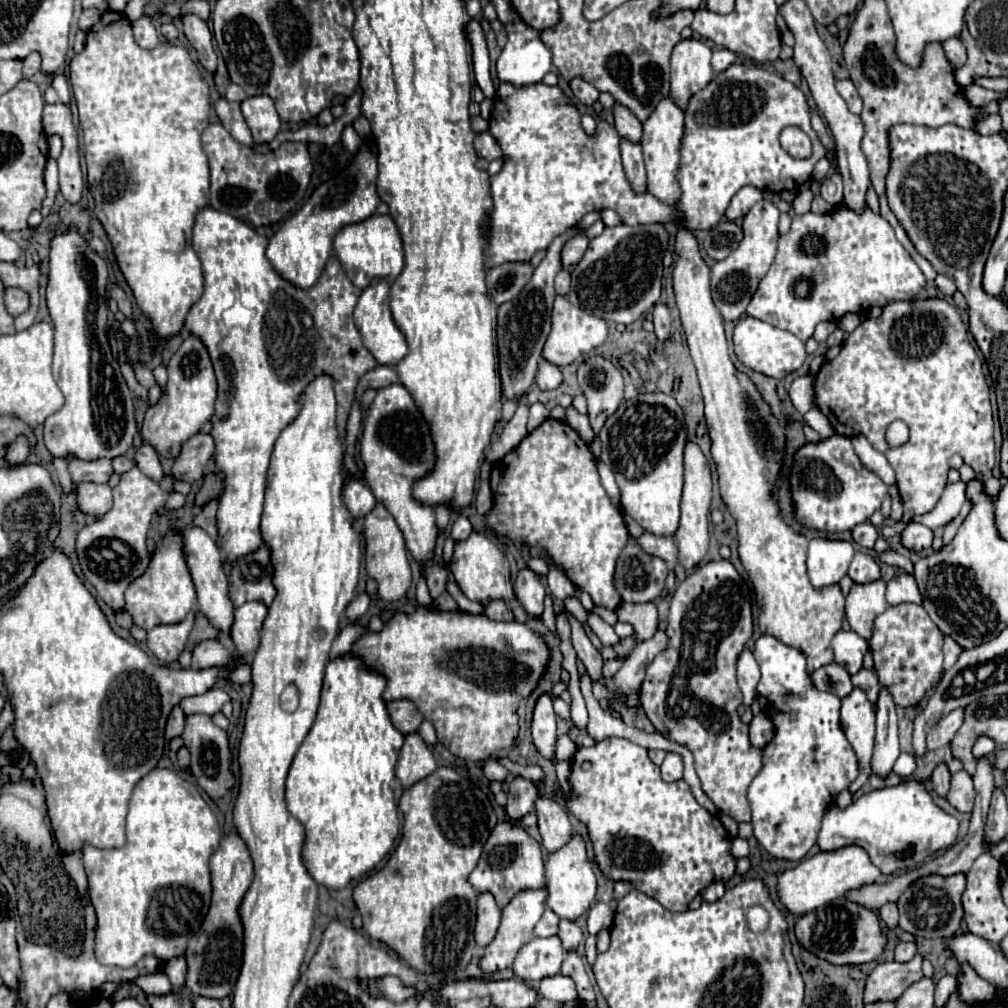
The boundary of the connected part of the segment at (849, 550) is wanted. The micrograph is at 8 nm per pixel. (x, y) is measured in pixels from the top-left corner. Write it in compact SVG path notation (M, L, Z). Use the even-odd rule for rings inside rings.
M813 538L807 554L807 574L815 590L839 584L853 560L853 544L827 538Z

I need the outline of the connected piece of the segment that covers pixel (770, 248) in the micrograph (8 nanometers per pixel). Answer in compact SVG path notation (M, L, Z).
M767 198L759 200L743 218L743 240L739 242L739 248L735 248L735 252L731 252L725 260L717 262L711 268L713 302L725 320L733 322L745 314L745 308L753 298L759 280L767 274L769 266L773 264L777 254L777 242L779 242L777 224L779 224L777 206Z

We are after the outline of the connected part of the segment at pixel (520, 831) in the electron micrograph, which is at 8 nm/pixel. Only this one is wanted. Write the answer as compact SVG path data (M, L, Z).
M513 822L497 824L483 846L481 860L477 868L471 872L469 882L477 892L491 892L499 908L505 908L519 890L543 888L545 874L543 874L543 854L539 842L531 838L521 824L513 824Z

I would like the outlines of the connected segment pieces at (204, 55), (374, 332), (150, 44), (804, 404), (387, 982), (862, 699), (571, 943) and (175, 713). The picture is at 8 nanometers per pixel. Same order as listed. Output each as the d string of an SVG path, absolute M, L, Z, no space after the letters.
M195 14L181 16L181 24L183 24L183 34L191 42L191 46L197 50L199 62L203 64L203 68L215 72L217 56L211 46L211 32L209 32L207 24L201 18L197 18Z
M379 280L377 284L371 284L363 290L357 306L355 306L355 324L357 330L361 332L363 344L365 348L375 356L375 360L379 364L387 364L387 366L395 366L405 354L407 354L407 338L405 334L397 328L391 310L389 310L389 292L391 292L391 284L387 280Z
M145 14L133 22L133 36L141 48L155 48L159 44L157 30L155 30L151 18Z
M795 378L789 388L793 406L805 414L815 406L815 380L813 378Z
M387 976L387 978L377 980L377 982L369 988L369 992L373 992L373 994L385 994L385 996L387 996L389 1000L393 1000L393 1002L401 1002L401 1000L405 1000L405 998L409 998L409 996L415 994L413 988L403 986L395 976Z
M855 688L841 702L841 726L859 762L859 776L855 782L851 782L849 790L857 792L871 776L871 758L875 746L875 710L867 694L863 694L863 690L859 688Z
M563 918L559 922L559 934L557 934L563 942L563 948L565 950L573 950L579 946L579 942L583 940L583 934L581 934L581 928L573 922L573 920L567 920Z
M179 706L171 710L171 716L167 718L167 728L165 728L165 740L171 740L175 736L181 736L185 728L185 714Z

